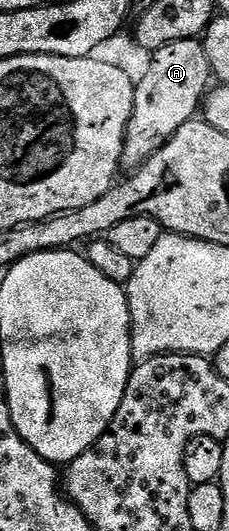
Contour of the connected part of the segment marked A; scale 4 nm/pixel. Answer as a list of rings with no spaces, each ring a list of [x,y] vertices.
[[[179,39],[175,43],[167,43],[167,47],[156,50],[152,54],[149,66],[145,74],[135,81],[133,91],[133,106],[131,107],[131,119],[127,123],[125,142],[123,143],[123,155],[121,156],[122,166],[126,170],[138,169],[159,147],[163,147],[183,127],[183,123],[194,120],[198,116],[199,106],[204,102],[210,88],[213,72],[207,63],[207,51],[201,46],[197,39]]]

